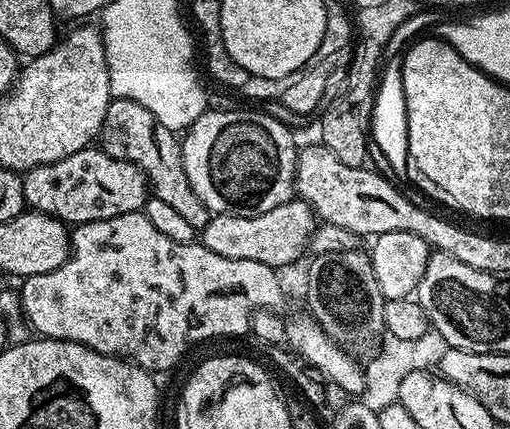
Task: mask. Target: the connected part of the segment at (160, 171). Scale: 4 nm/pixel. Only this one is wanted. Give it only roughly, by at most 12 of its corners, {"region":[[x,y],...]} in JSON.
{"region":[[113,97],[99,148],[138,165],[152,196],[194,231],[211,214],[187,179],[178,134]]}

